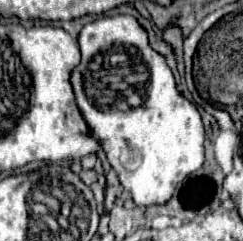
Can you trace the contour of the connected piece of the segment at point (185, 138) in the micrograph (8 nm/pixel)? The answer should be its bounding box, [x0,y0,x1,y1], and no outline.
[72,16,204,206]

